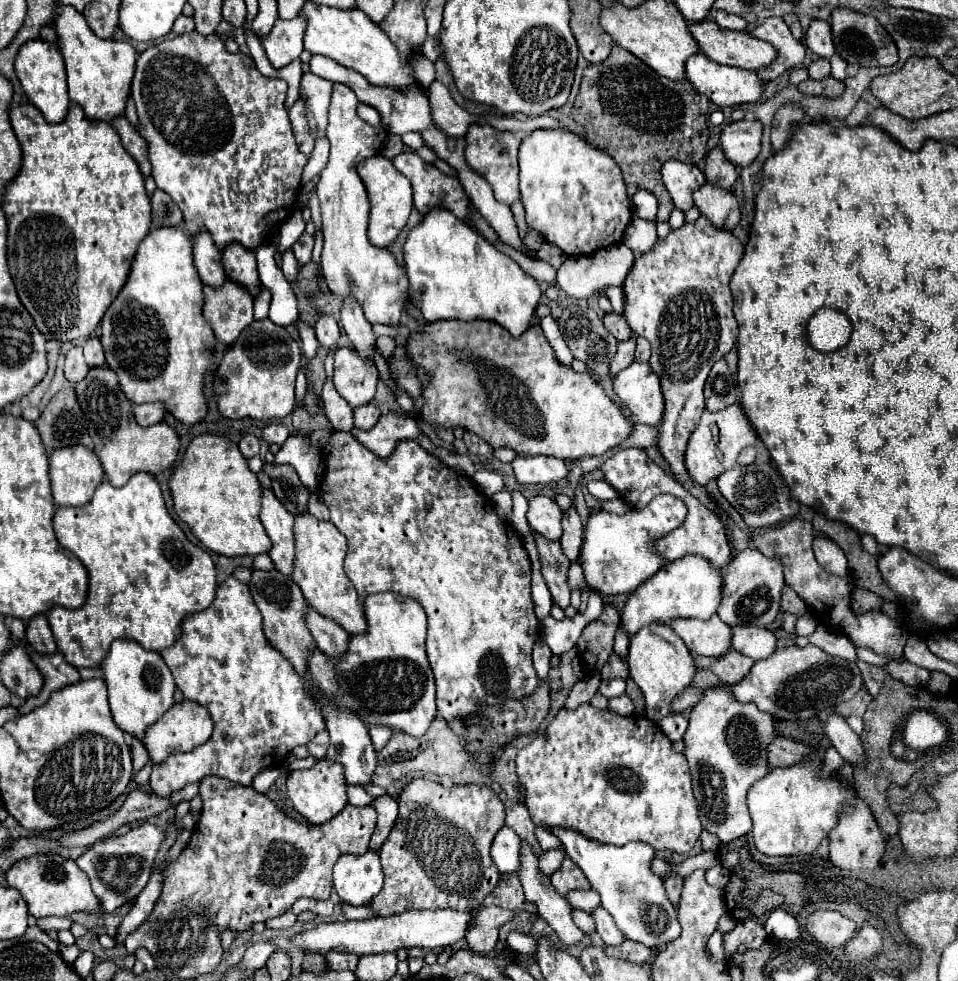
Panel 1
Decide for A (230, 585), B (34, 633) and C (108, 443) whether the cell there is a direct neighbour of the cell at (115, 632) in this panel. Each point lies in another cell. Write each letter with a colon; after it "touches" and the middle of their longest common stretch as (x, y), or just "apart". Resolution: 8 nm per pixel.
A: touches (187, 616)
B: touches (52, 632)
C: touches (129, 478)

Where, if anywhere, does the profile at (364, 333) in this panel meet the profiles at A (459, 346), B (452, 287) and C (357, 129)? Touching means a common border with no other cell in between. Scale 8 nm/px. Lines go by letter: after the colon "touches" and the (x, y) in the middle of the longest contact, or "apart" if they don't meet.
A: apart
B: apart
C: touches (361, 309)

